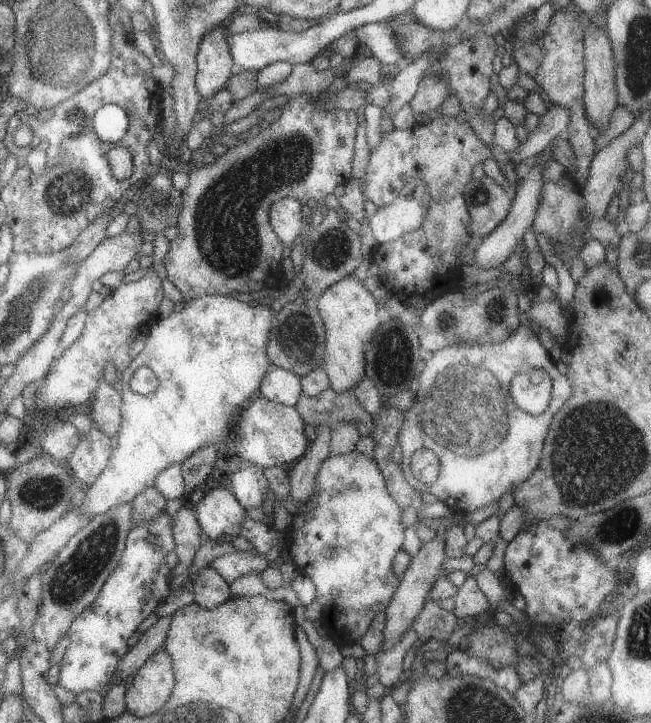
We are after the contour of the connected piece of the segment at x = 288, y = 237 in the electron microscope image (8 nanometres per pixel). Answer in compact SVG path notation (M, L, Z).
M281 198L271 204L269 208L269 224L277 238L285 244L291 246L295 238L299 238L299 230L307 224L307 214L305 214L305 204L293 198Z

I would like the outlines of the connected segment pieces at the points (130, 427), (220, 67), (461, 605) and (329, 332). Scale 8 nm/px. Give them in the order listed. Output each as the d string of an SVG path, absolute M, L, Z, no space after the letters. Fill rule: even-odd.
M213 294L213 296L199 296L199 298L195 298L195 300L189 300L189 302L185 302L185 304L181 304L181 306L177 306L177 310L175 312L171 312L167 318L163 318L163 320L155 320L155 322L151 322L149 326L147 326L147 330L145 330L145 344L143 344L143 348L141 348L141 352L135 356L135 358L131 358L131 364L127 366L127 370L123 372L123 374L119 374L121 376L121 426L119 426L119 430L117 430L117 444L115 444L115 448L113 448L113 452L111 452L111 456L109 456L109 460L107 460L107 466L103 468L103 472L99 474L99 478L87 488L87 492L85 492L85 498L83 498L83 502L81 502L81 512L83 512L83 516L89 516L89 518L95 518L95 516L101 516L101 514L105 514L109 508L113 508L113 506L119 506L119 504L129 504L137 494L141 494L145 488L153 488L155 486L155 478L157 478L157 474L159 472L163 472L163 470L167 470L169 466L173 466L173 464L183 464L183 460L187 460L193 452L197 452L199 448L203 448L203 446L225 446L225 440L231 436L229 434L229 430L231 430L231 426L233 426L233 422L237 420L237 414L239 414L239 410L243 410L243 406L253 398L253 396L257 396L257 392L259 392L259 384L263 382L263 376L267 374L267 370L269 370L269 366L271 366L271 362L269 362L269 358L267 358L267 340L269 340L269 332L271 332L271 328L273 328L273 320L275 320L275 314L271 314L271 310L269 310L269 306L255 306L255 308L251 308L249 304L245 304L245 302L239 302L239 300L235 300L235 298L229 298L229 296L221 296L221 294ZM139 366L147 366L153 374L155 374L155 378L157 378L157 388L151 392L151 394L135 394L135 392L131 392L129 390L129 378L133 378L133 372L139 368Z
M221 26L211 28L211 32L201 38L195 60L195 90L203 100L207 100L225 88L227 80L233 76L233 58L227 44L227 32Z
M469 576L457 590L457 594L453 596L455 606L453 606L453 614L457 616L457 620L463 618L471 618L475 620L477 616L485 614L489 610L489 602L483 596L483 592L479 590L477 582L473 576Z
M343 278L331 288L327 288L321 296L313 300L313 306L319 310L323 330L325 330L325 354L323 368L329 378L333 392L351 392L357 382L365 376L365 352L371 336L381 326L377 300L363 288L359 280Z

